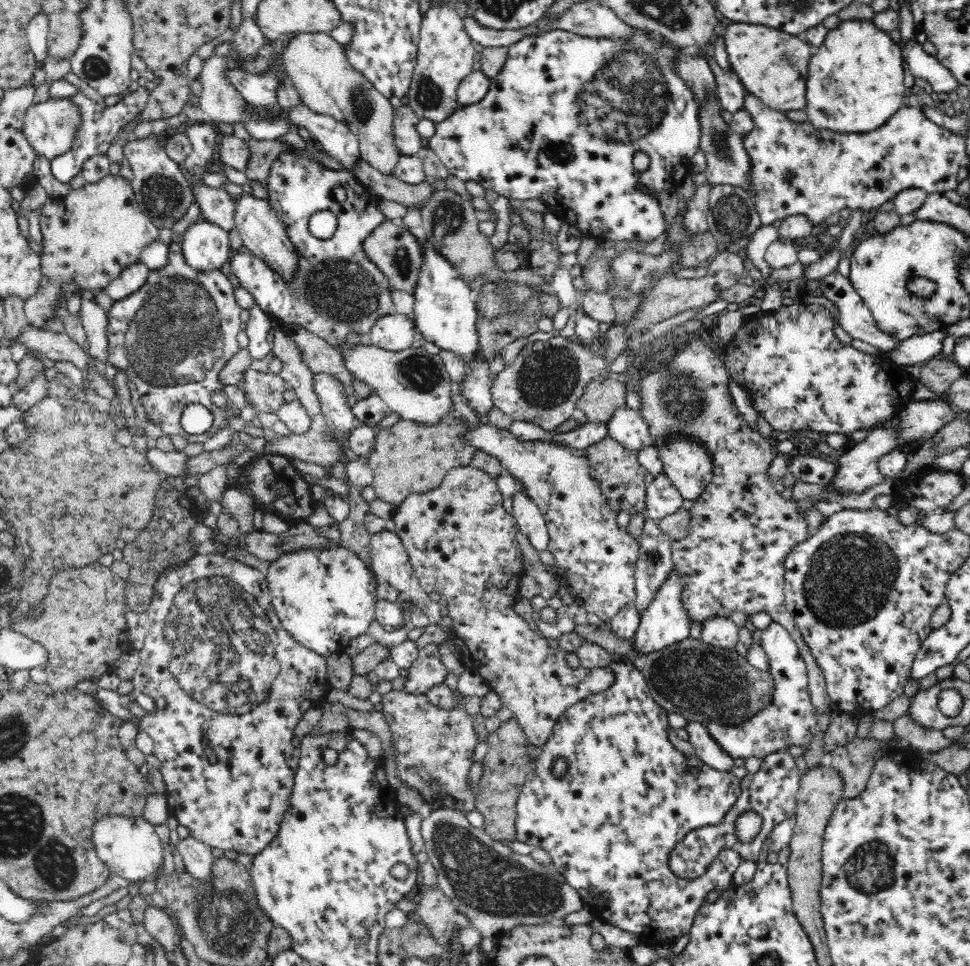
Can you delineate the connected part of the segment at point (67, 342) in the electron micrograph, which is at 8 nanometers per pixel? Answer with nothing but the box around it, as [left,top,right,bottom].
[18,326,91,371]

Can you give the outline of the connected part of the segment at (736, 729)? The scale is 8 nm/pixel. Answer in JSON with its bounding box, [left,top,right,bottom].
[707,622,820,759]

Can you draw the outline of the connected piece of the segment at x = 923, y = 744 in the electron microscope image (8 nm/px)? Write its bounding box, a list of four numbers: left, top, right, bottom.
[891,712,954,753]

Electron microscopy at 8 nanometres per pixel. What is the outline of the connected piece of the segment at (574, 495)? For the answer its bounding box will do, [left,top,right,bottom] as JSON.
[465,425,639,623]

